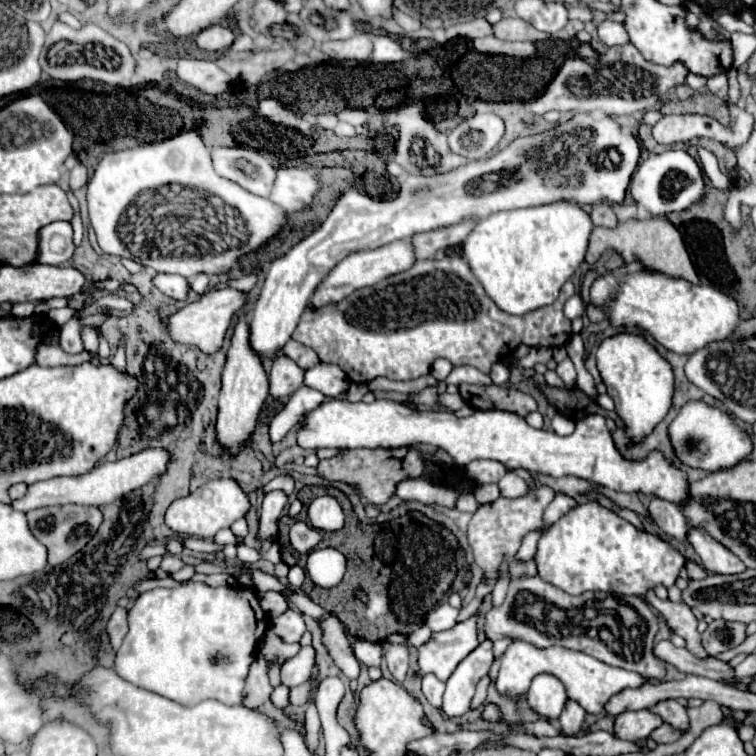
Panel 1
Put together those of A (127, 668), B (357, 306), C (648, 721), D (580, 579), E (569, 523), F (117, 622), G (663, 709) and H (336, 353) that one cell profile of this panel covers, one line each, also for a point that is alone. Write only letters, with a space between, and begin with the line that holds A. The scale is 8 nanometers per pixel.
A
B H
C
D E
F
G

